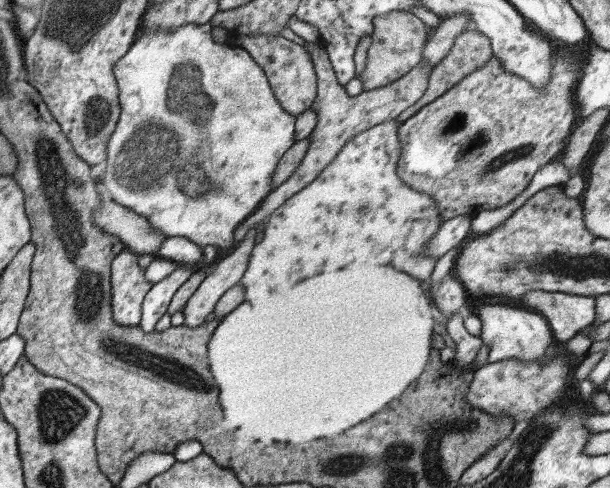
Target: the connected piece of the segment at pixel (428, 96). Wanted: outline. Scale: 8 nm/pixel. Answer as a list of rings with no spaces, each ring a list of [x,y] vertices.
[[[469,27],[467,30],[459,34],[447,56],[431,70],[428,88],[424,91],[422,98],[420,98],[416,104],[413,104],[406,108],[404,112],[401,112],[396,119],[400,122],[404,122],[406,119],[414,116],[423,106],[430,104],[433,100],[436,100],[445,92],[448,92],[448,89],[458,84],[458,82],[464,79],[466,75],[475,72],[480,66],[486,64],[492,56],[493,50],[491,48],[490,40],[479,31]]]

